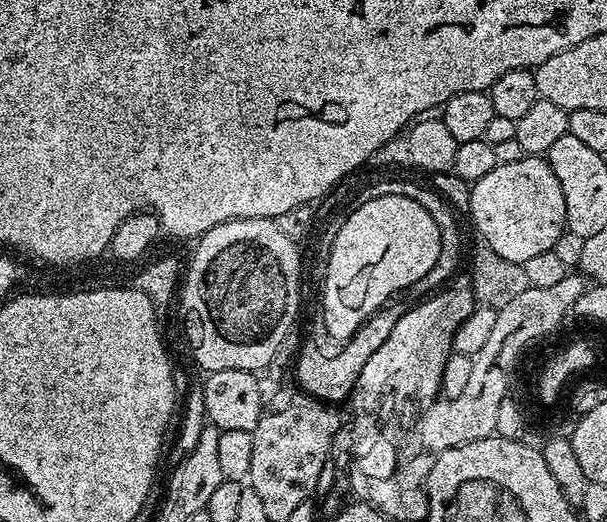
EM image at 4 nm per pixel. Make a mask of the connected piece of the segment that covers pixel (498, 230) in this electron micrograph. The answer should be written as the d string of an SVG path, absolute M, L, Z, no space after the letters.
M526 157L510 163L498 163L487 177L479 177L477 183L469 188L471 205L468 218L473 219L477 231L482 235L484 246L490 247L499 257L507 257L507 261L524 264L531 261L538 253L553 250L555 241L566 231L565 206L563 205L563 189L559 189L559 181L555 181L555 173L548 162L541 157Z

